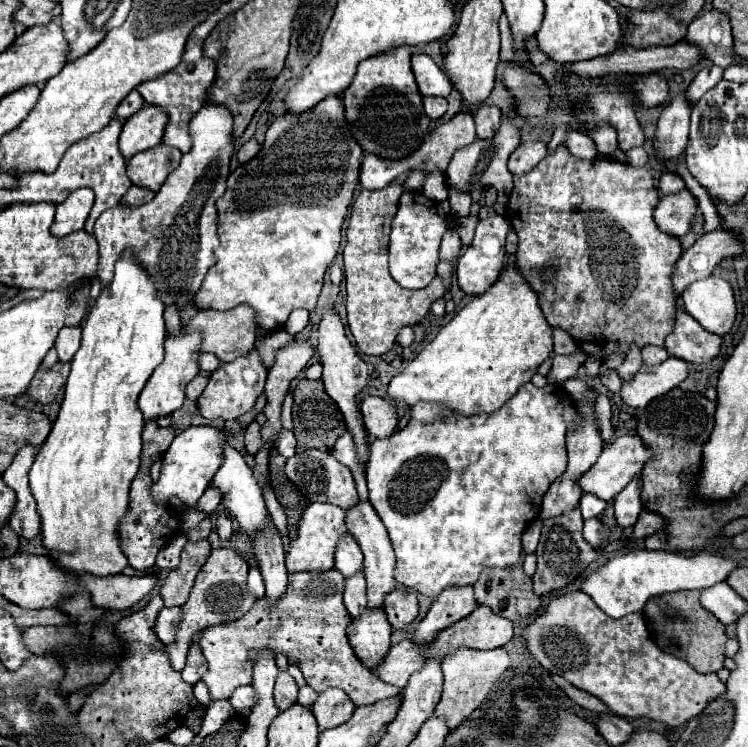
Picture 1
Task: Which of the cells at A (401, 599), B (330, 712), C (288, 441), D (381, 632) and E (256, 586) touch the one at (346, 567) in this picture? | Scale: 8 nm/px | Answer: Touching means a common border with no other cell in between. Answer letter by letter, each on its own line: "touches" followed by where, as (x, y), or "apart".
A: apart
B: touches (339, 573)
C: apart
D: apart
E: apart

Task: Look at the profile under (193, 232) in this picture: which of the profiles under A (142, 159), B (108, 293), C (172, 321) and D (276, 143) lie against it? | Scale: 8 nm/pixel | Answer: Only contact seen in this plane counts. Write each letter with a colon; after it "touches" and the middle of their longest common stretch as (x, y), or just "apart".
A: touches (169, 173)
B: touches (153, 281)
C: touches (175, 305)
D: touches (217, 235)

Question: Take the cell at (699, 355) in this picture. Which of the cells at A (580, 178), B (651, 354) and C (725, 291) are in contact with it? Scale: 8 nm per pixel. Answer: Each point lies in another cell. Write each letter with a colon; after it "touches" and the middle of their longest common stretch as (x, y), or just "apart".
A: touches (672, 325)
B: touches (666, 350)
C: touches (699, 322)

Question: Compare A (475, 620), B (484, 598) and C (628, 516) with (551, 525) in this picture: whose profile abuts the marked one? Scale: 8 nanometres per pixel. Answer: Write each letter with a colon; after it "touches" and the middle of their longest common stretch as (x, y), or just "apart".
A: apart
B: touches (533, 588)
C: apart

